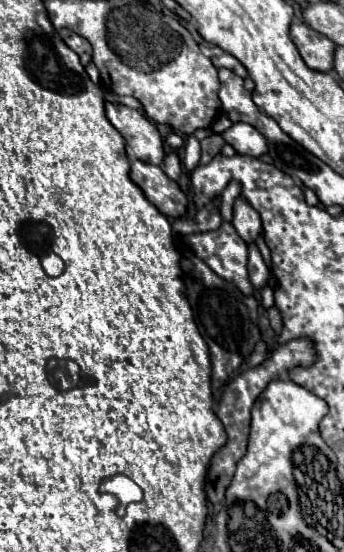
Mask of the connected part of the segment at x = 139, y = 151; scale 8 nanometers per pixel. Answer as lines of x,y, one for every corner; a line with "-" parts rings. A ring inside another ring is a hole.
107,103
107,119
125,137
127,147
139,161
161,165
165,159
163,139
157,127
145,119
137,109
129,109
119,103

